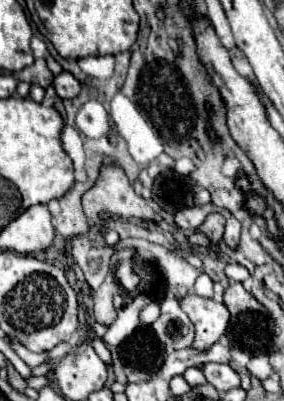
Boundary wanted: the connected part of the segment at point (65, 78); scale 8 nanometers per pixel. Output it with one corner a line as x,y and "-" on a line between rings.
60,72
54,76
52,86
60,98
74,98
80,92
80,82
70,72

